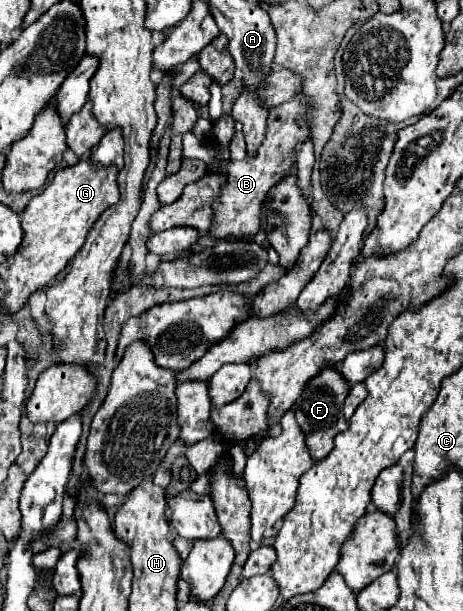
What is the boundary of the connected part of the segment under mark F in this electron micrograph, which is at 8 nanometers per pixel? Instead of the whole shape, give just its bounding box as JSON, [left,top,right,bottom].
[292,368,350,460]

